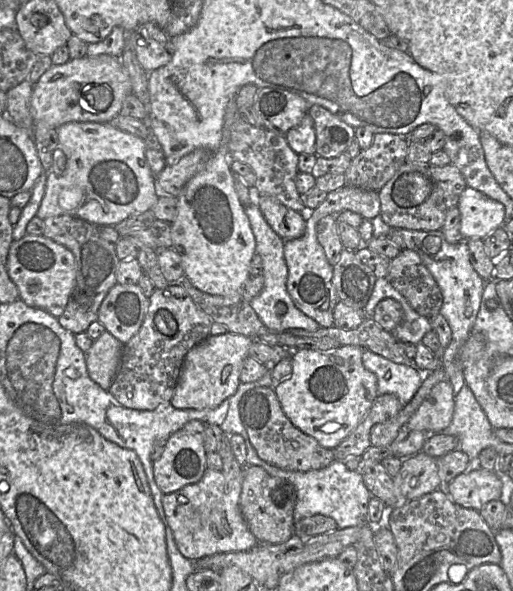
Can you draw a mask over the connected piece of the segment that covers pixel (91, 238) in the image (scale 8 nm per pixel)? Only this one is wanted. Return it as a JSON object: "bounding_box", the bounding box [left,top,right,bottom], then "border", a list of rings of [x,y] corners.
{"bounding_box":[42,215,120,335],"border":[[[70,215],[48,217],[43,222],[42,235],[65,246],[72,252],[76,262],[76,285],[63,314],[57,318],[58,322],[74,335],[85,332],[92,322],[98,320],[102,301],[117,284],[116,273],[120,259],[116,254],[116,242],[120,234],[113,226],[90,223]]]}

